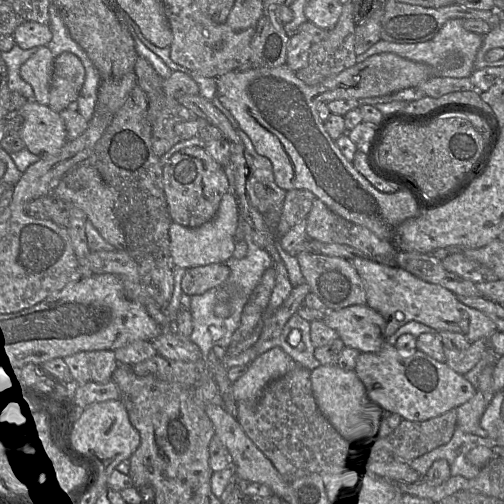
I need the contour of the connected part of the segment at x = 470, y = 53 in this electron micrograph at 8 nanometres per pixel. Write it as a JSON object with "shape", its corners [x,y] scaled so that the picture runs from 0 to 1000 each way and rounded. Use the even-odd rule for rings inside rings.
{"shape":[[[893,38],[855,79],[845,83],[790,87],[754,77],[724,105],[710,109],[706,125],[720,123],[738,109],[768,103],[855,131],[859,135],[859,153],[933,153],[940,141],[940,121],[956,89],[958,73],[942,63],[925,60],[917,52],[917,38]]]}

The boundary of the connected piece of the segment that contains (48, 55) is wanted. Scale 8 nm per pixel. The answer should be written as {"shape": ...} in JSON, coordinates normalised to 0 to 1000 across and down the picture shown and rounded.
{"shape":[[[81,91],[42,131],[40,151],[65,177],[65,198],[79,208],[95,208],[105,145],[107,113],[95,91]]]}

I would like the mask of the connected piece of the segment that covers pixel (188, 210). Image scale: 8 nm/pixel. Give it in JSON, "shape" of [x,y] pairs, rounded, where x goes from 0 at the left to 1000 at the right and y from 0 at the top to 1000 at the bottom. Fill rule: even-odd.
{"shape":[[[401,290],[365,294],[321,329],[323,373],[341,440],[389,452],[415,440],[429,427],[438,395],[454,379],[454,359],[444,333]]]}

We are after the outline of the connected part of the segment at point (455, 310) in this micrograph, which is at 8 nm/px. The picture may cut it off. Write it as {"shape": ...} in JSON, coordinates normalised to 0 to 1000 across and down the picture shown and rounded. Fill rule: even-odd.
{"shape":[[[726,510],[694,514],[696,524],[716,550],[728,605],[752,619],[766,637],[766,671],[772,673],[790,653],[815,637],[833,639],[867,659],[895,657],[919,665],[933,681],[970,675],[986,657],[980,639],[946,613],[911,597],[893,575],[845,560],[794,530],[772,530]]]}

